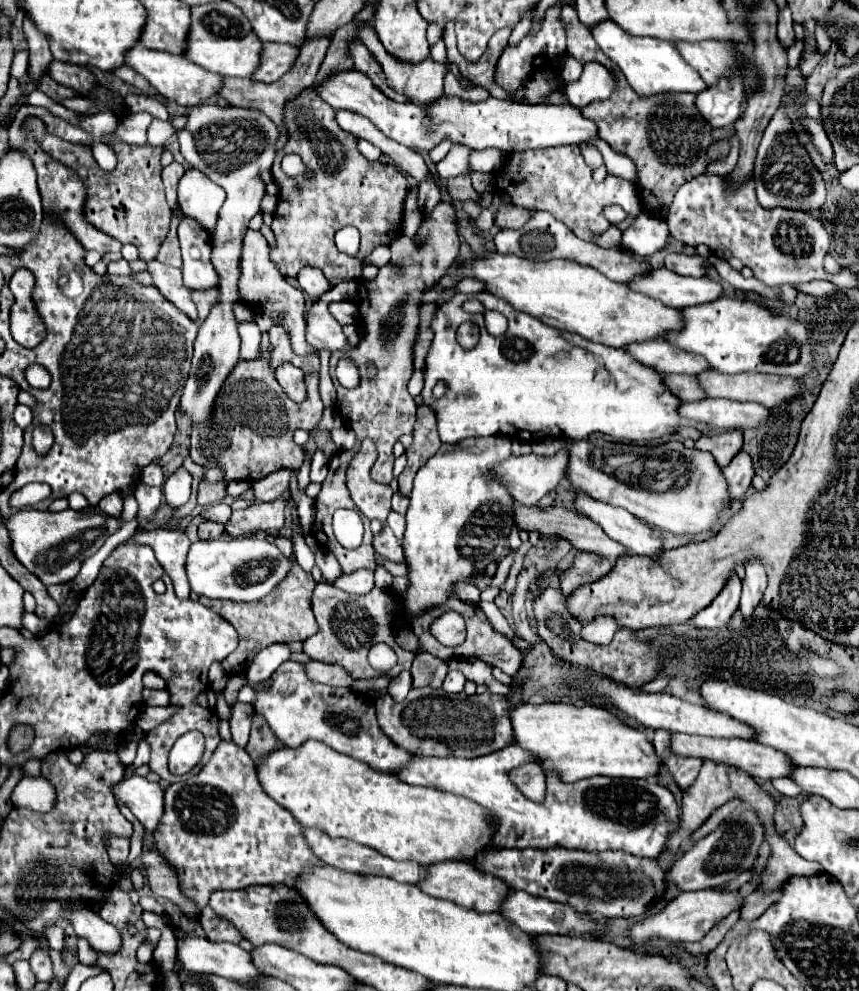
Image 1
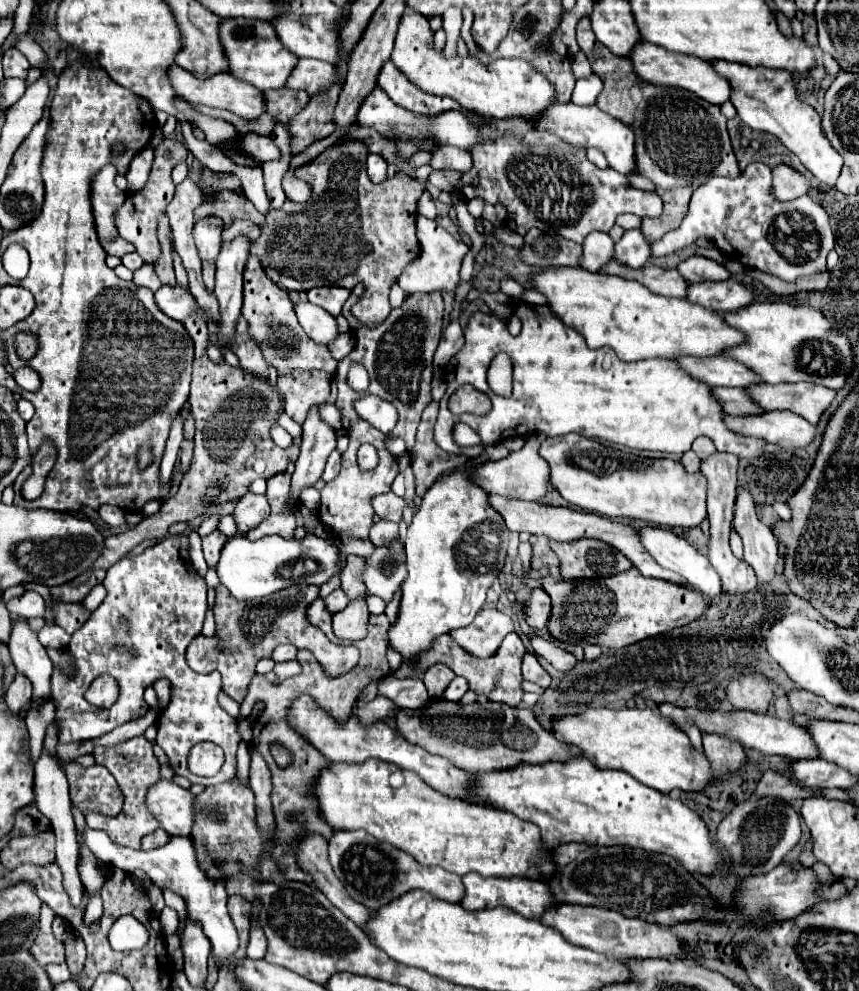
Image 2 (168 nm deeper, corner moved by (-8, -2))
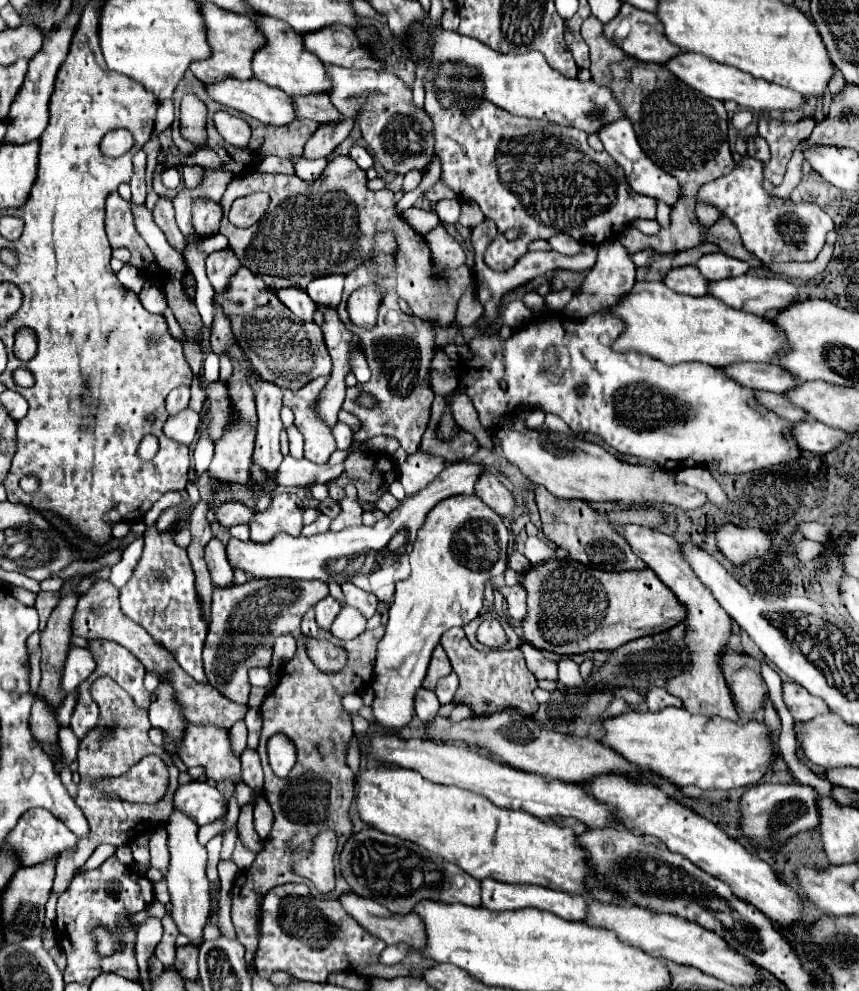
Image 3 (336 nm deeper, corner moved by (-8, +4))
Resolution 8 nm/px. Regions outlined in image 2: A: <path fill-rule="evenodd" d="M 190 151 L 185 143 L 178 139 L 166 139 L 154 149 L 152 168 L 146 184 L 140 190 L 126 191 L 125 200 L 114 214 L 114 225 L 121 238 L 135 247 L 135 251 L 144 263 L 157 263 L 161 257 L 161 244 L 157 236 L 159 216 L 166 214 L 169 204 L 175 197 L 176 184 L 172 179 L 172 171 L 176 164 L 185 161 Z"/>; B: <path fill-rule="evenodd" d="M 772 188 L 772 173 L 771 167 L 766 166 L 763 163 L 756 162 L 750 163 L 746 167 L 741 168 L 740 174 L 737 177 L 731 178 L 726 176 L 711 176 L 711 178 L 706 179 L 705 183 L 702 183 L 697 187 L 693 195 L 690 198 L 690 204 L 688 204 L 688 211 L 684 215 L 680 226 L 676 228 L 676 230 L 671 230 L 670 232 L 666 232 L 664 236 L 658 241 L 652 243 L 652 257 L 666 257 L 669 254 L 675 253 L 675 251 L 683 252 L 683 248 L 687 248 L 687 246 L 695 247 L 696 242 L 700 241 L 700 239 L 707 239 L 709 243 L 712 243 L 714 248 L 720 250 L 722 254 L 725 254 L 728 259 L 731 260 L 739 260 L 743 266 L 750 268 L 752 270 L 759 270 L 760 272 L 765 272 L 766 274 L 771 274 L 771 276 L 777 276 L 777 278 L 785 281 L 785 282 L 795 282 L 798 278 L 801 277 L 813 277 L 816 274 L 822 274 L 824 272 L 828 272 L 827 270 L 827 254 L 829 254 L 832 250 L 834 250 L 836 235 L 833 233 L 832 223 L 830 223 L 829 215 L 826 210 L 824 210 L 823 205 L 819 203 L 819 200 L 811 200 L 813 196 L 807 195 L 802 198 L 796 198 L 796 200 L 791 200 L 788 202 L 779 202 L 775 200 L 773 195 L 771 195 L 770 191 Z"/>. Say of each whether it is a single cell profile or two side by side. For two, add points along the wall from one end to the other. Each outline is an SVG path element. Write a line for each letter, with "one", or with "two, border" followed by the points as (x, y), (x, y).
A: one
B: one

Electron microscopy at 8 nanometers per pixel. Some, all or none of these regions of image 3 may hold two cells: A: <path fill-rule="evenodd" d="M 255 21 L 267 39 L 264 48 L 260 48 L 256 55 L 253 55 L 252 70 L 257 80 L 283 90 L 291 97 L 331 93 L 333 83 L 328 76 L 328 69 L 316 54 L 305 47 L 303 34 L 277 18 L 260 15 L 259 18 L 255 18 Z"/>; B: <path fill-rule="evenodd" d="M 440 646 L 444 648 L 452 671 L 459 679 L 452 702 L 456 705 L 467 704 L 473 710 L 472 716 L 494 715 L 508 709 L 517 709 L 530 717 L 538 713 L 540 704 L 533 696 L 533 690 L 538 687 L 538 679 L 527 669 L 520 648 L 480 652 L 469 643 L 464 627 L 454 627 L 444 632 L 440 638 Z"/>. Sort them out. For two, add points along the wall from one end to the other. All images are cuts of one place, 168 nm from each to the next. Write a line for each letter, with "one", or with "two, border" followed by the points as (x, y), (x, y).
A: one
B: one

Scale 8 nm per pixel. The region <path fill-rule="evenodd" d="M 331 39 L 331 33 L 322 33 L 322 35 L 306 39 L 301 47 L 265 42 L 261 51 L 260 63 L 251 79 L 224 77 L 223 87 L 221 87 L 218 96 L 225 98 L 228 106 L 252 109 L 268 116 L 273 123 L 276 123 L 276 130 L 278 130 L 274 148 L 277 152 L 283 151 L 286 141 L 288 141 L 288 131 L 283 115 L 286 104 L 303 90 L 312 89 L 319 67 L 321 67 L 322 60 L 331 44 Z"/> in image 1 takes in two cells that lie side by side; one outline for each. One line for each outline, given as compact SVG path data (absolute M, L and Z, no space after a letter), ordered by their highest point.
M322 33L322 35L316 35L306 39L300 47L296 64L294 64L289 72L286 72L280 80L276 80L275 82L266 83L249 78L224 77L223 87L221 87L218 96L225 98L228 102L228 106L252 109L268 116L273 123L276 123L276 130L278 130L278 137L274 148L277 152L283 151L286 141L288 141L288 131L283 115L286 104L298 96L298 93L303 92L303 90L312 89L318 75L319 67L321 67L322 60L325 58L327 49L331 44L331 39L331 33Z
M265 42L261 51L260 63L251 79L266 83L280 80L296 64L299 53L300 47Z

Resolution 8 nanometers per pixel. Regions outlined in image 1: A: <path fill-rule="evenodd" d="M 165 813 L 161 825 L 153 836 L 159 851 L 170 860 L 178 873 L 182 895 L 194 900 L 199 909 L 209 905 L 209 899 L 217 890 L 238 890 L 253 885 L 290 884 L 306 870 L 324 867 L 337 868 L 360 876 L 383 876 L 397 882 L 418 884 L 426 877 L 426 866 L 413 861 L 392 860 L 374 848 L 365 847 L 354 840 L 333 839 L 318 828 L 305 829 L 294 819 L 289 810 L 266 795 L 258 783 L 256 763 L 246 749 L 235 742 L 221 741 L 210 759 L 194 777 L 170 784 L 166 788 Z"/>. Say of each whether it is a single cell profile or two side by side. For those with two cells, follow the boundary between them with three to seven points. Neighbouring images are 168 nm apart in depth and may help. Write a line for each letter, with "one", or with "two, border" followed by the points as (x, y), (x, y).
A: two, border (305, 829), (303, 831), (305, 841), (310, 849), (326, 864)

